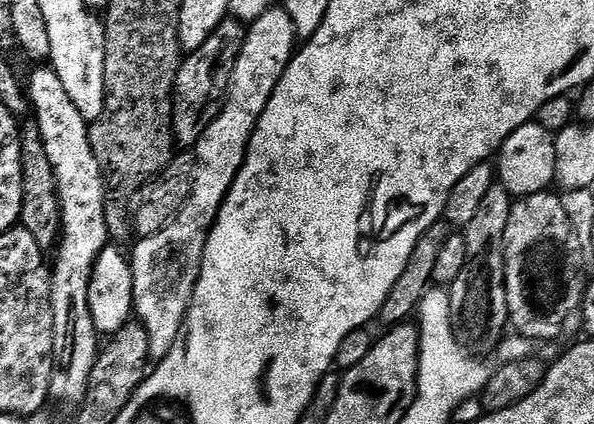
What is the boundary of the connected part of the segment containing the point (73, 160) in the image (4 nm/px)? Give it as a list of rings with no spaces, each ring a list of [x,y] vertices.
[[[39,66],[31,76],[29,86],[29,104],[33,109],[33,119],[38,122],[41,138],[45,142],[45,154],[49,158],[49,166],[55,175],[55,195],[59,201],[59,226],[61,235],[54,249],[55,264],[50,269],[51,274],[51,309],[53,310],[53,334],[55,335],[55,365],[51,375],[50,399],[64,400],[67,404],[78,406],[82,404],[87,387],[89,374],[95,365],[95,358],[101,347],[100,337],[93,326],[93,318],[89,314],[88,288],[91,281],[93,266],[103,248],[108,247],[109,237],[105,226],[105,210],[109,193],[103,183],[103,171],[99,168],[97,158],[93,154],[89,122],[81,118],[81,110],[73,106],[73,98],[65,90],[61,78],[57,78],[54,68]]]

